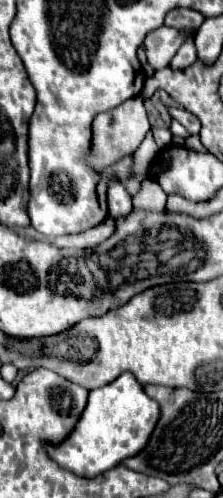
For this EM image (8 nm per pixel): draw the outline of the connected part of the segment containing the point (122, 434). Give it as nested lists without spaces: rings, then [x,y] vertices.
[[[122,373],[116,381],[90,391],[86,409],[72,433],[68,433],[60,443],[48,445],[46,453],[64,469],[88,479],[116,467],[124,457],[132,457],[144,449],[148,433],[152,433],[152,425],[156,425],[158,417],[156,401],[144,393],[132,373]]]

